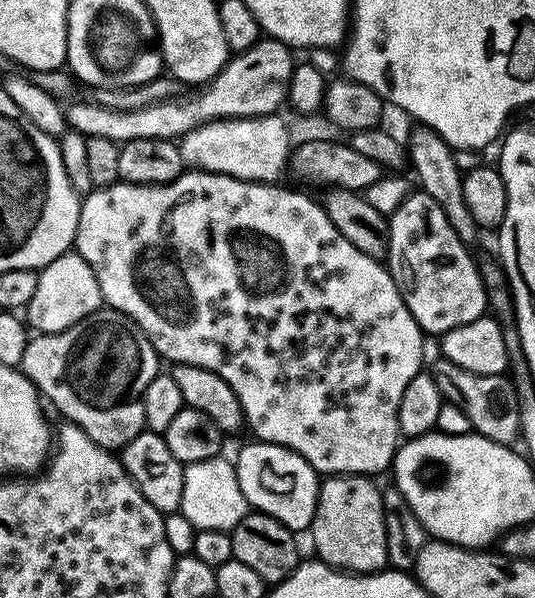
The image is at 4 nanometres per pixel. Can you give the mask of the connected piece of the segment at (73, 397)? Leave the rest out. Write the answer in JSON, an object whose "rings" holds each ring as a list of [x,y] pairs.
{"rings":[[[104,306],[89,318],[69,326],[69,330],[32,335],[25,346],[21,371],[34,384],[40,397],[50,407],[52,404],[69,423],[76,424],[90,443],[122,450],[145,431],[143,399],[149,382],[153,382],[153,378],[161,371],[161,357],[147,335],[128,316],[115,308]]]}

